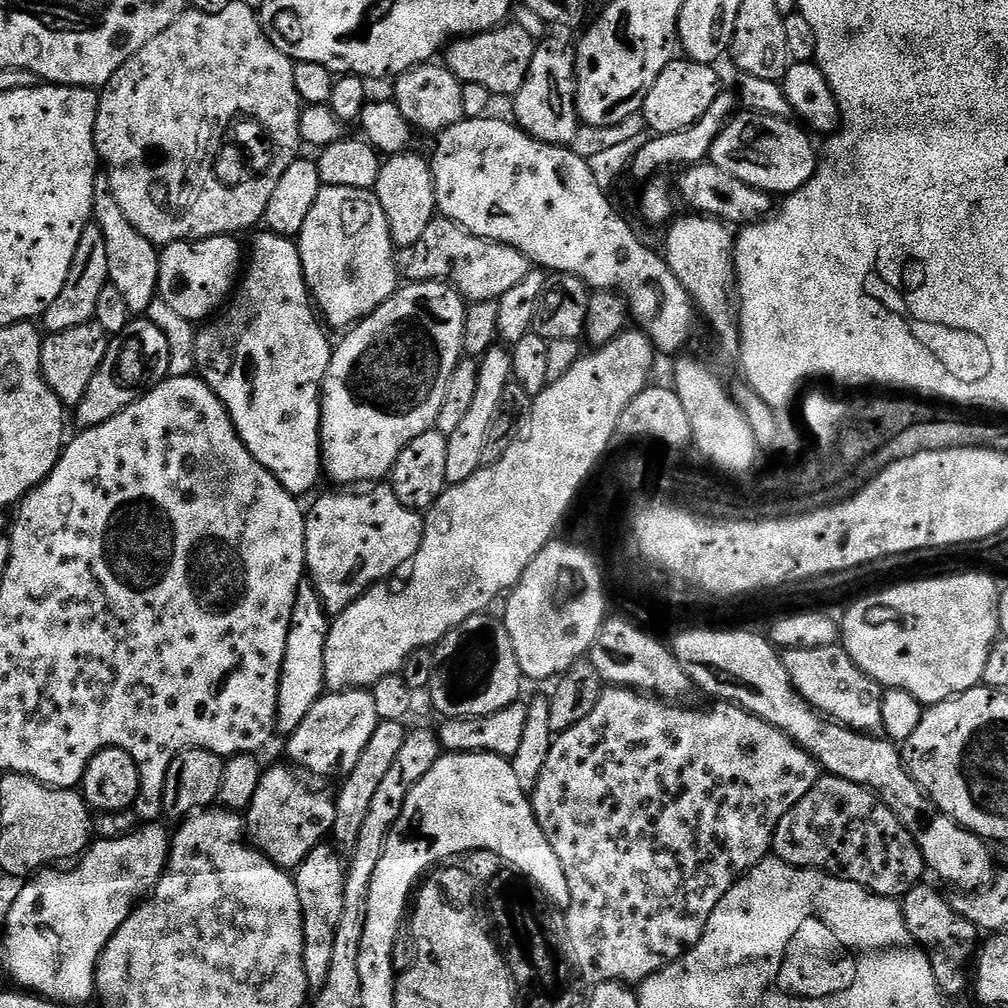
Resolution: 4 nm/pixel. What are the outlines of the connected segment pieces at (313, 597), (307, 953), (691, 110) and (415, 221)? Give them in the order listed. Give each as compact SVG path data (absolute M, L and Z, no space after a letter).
M311 582L301 584L294 614L290 622L290 634L286 638L286 654L282 662L280 690L278 692L278 710L276 711L276 727L281 733L290 734L302 726L302 718L310 714L314 702L318 702L326 692L326 638L330 623L329 613L324 611L320 595Z
M331 843L319 844L310 852L306 862L302 862L294 872L298 898L304 915L304 969L308 987L312 990L323 988L326 974L330 974L330 957L334 955L334 934L342 918L344 887L348 873L345 857L343 860L335 850L337 851Z
M674 58L658 74L658 82L650 86L650 94L646 94L642 117L653 129L655 135L674 134L678 130L686 130L714 106L714 98L718 98L722 91L720 76L716 73L717 69L711 64L694 62L687 58Z
M405 150L389 155L381 165L374 189L391 227L393 245L405 250L415 247L430 221L435 219L437 211L432 167L425 157L423 160L418 153L412 151Z

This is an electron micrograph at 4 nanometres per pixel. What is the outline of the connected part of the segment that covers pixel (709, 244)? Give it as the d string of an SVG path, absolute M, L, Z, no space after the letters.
M687 214L681 215L679 218L673 219L667 225L668 233L664 236L664 248L662 247L662 255L664 261L670 266L670 270L674 272L674 278L678 278L678 282L682 282L682 286L686 290L686 294L690 294L692 305L695 306L697 313L706 323L712 327L712 332L724 344L739 345L740 342L740 326L738 323L738 312L734 307L734 289L736 286L736 241L734 232L729 225L723 220L718 220L703 214Z

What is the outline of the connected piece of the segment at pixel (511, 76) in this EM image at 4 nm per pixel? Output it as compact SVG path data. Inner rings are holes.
M505 22L499 28L491 28L489 32L477 32L471 36L453 39L446 48L447 67L464 84L486 86L486 90L490 90L493 97L516 97L518 90L522 90L522 82L526 82L526 74L530 70L538 40L522 25L512 23Z

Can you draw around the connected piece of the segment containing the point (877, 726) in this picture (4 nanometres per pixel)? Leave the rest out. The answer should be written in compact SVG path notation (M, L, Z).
M831 644L821 648L790 648L783 653L782 659L793 686L817 712L857 732L876 734L881 731L884 697L881 685L852 661L844 647Z

